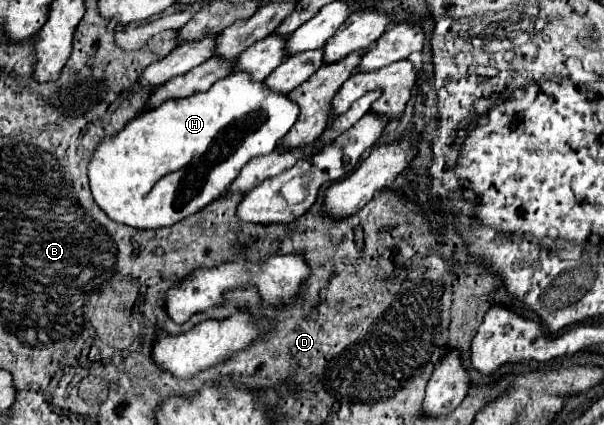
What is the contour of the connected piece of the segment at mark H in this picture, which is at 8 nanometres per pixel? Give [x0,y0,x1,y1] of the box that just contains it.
[88,71,298,229]

